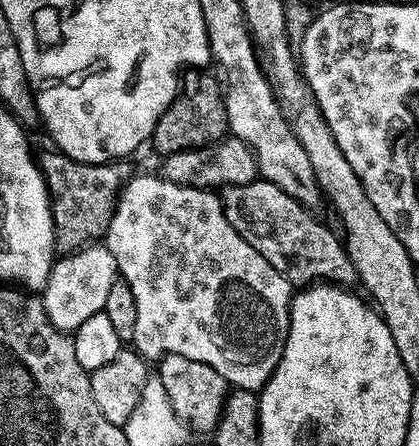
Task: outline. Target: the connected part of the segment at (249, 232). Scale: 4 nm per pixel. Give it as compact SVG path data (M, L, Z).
M257 178L248 184L231 184L222 189L221 199L225 218L293 286L310 286L316 282L330 282L340 286L356 283L355 267L346 247L315 217L312 209L306 208L297 198L289 198L281 186Z

